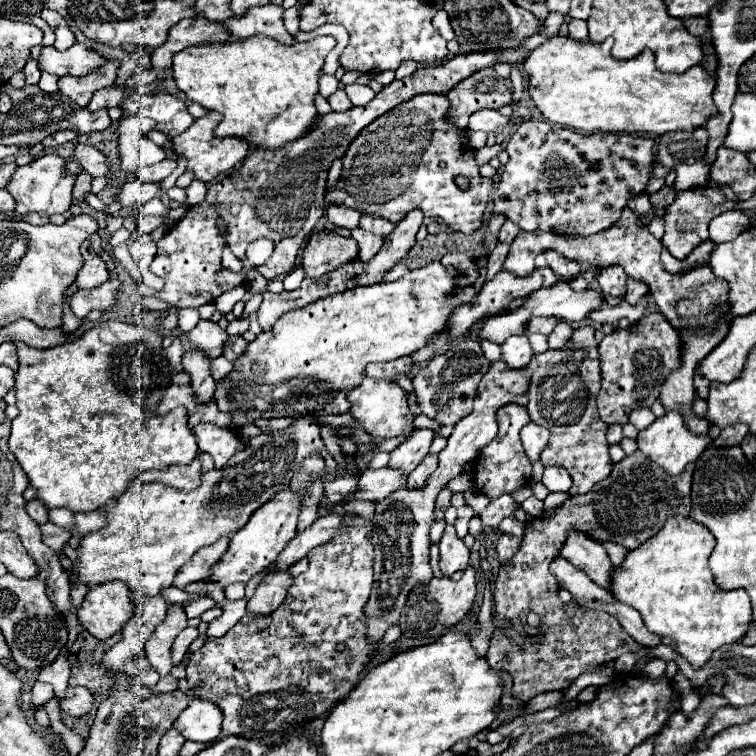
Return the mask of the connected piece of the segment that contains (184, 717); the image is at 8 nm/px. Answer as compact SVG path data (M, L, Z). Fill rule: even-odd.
M193 698L173 726L181 732L185 740L211 744L221 734L221 720L223 714L213 702Z

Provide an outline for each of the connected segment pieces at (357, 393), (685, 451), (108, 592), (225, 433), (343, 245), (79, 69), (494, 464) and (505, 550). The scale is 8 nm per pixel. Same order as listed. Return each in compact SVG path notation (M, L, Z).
M365 376L363 382L349 392L347 400L351 402L351 410L349 412L377 440L385 440L385 438L393 438L393 436L401 436L401 434L413 432L413 414L409 410L407 396L405 396L403 388L397 386L391 380L373 380L373 378Z
M667 412L661 418L657 418L649 428L641 430L637 436L637 444L639 450L653 460L657 466L661 466L665 472L669 472L671 476L677 476L685 470L685 466L689 462L695 462L701 452L711 444L709 436L695 436L687 430L687 426L683 424L683 416L679 412Z
M105 582L93 586L77 608L79 624L95 638L109 638L133 616L135 602L121 582Z
M197 424L193 428L201 452L211 454L215 468L223 468L231 456L245 448L245 442L233 428L221 428L217 424Z
M319 232L313 234L303 250L303 270L309 278L317 280L319 276L331 272L333 268L339 268L341 264L349 264L357 258L357 242L353 238L343 238L343 236L337 236L337 234L329 234L329 232Z
M75 42L67 50L57 50L55 46L43 46L39 54L39 68L55 76L83 76L97 70L103 64L103 58L83 42Z
M505 404L497 410L497 424L499 434L497 438L483 448L483 452L473 462L473 486L481 490L489 500L499 498L501 494L511 494L531 482L531 462L523 450L519 432L525 424L529 424L529 412L525 406L519 404Z
M507 534L499 536L499 540L497 540L497 558L499 558L499 562L503 564L505 560L509 560L509 556L513 556L513 552L517 552L519 544L521 544L521 540L515 538L515 536L507 536Z

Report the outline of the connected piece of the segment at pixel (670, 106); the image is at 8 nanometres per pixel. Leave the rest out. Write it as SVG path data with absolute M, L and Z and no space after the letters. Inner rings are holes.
M569 36L549 38L545 44L527 54L525 74L529 76L531 98L535 100L535 106L541 110L541 114L549 122L577 130L661 136L671 130L693 132L695 128L701 128L711 116L717 116L717 108L711 98L715 90L715 78L701 64L689 68L689 72L679 76L665 74L655 68L655 56L651 50L643 50L639 56L629 60L613 58L609 40L597 44L589 40L575 40Z

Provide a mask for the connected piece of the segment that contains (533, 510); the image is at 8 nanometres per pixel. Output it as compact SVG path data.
M529 496L523 504L521 504L521 508L525 510L525 512L533 517L541 516L544 512L544 504L543 501L537 500L535 496Z

